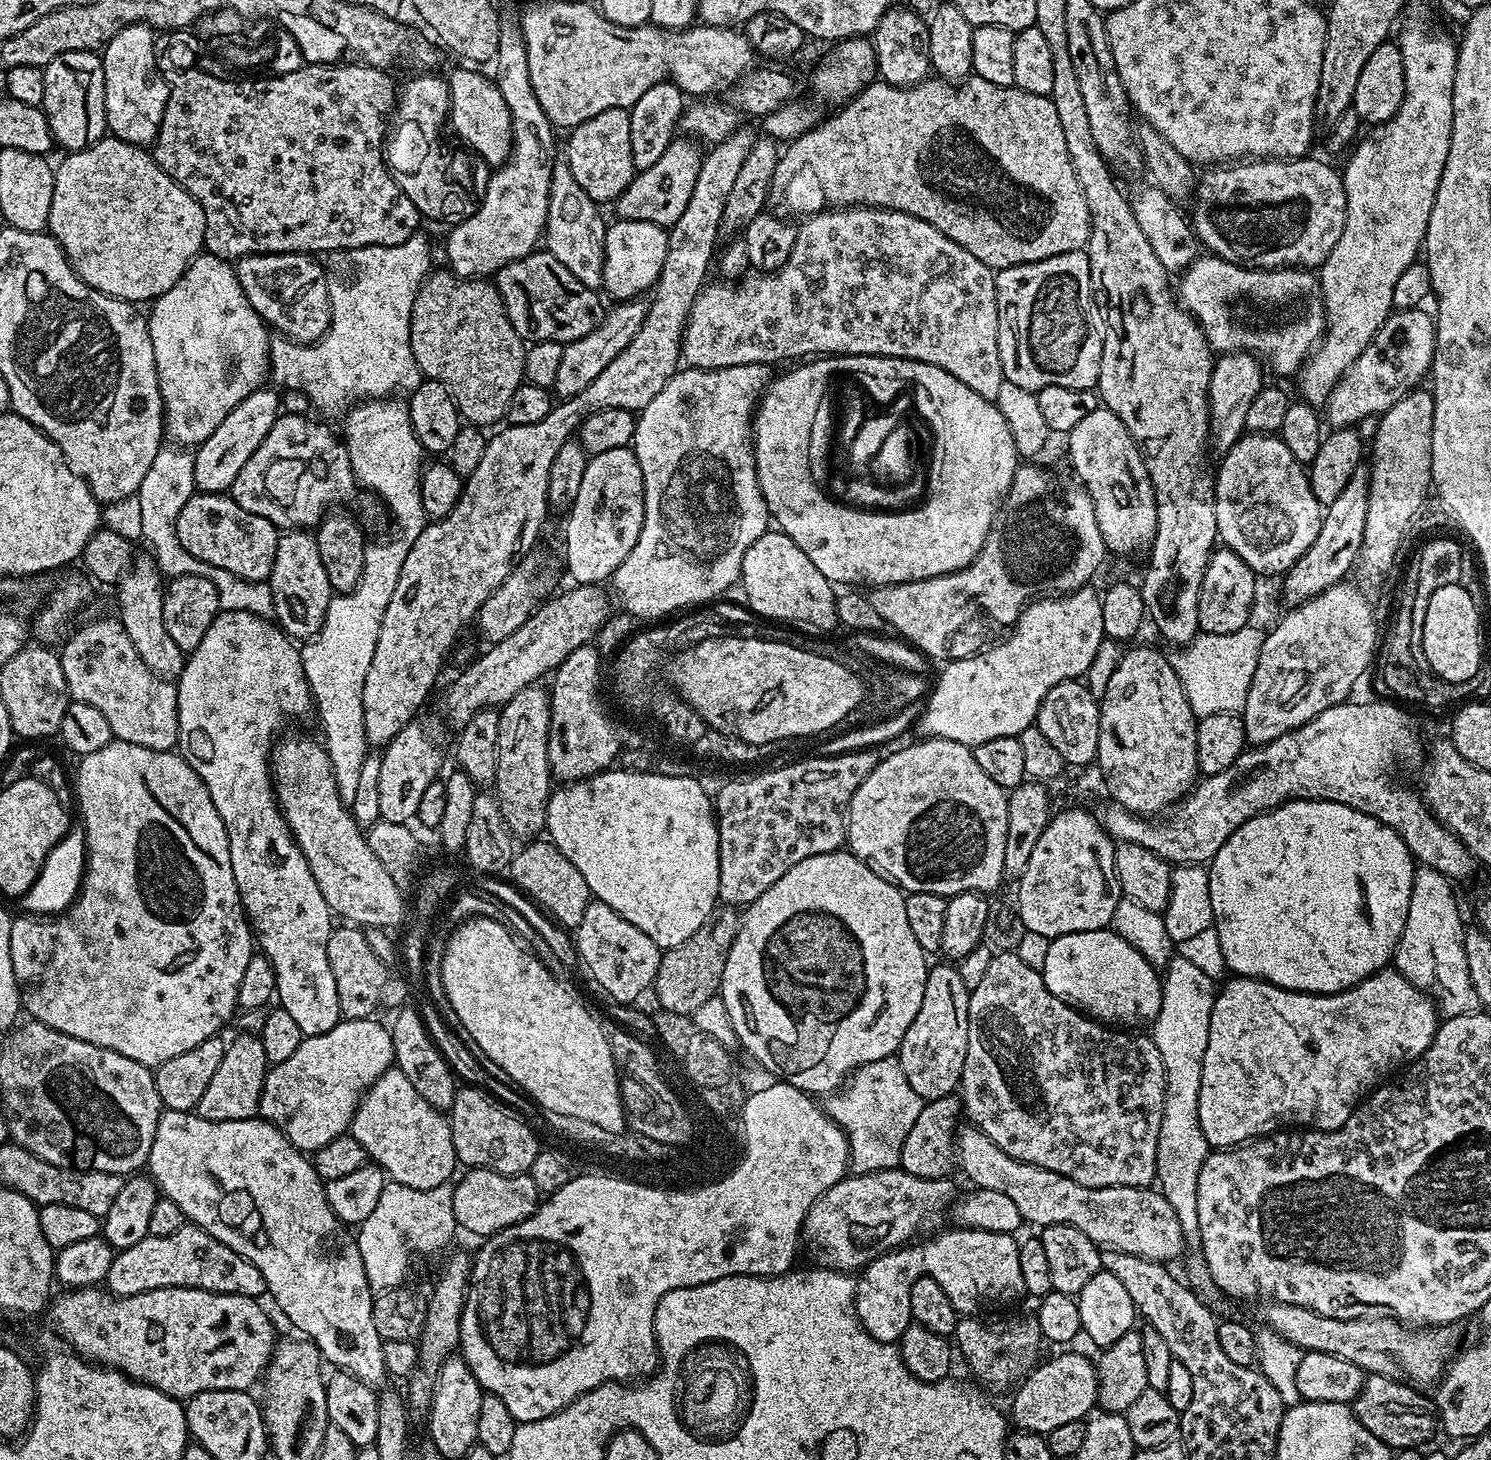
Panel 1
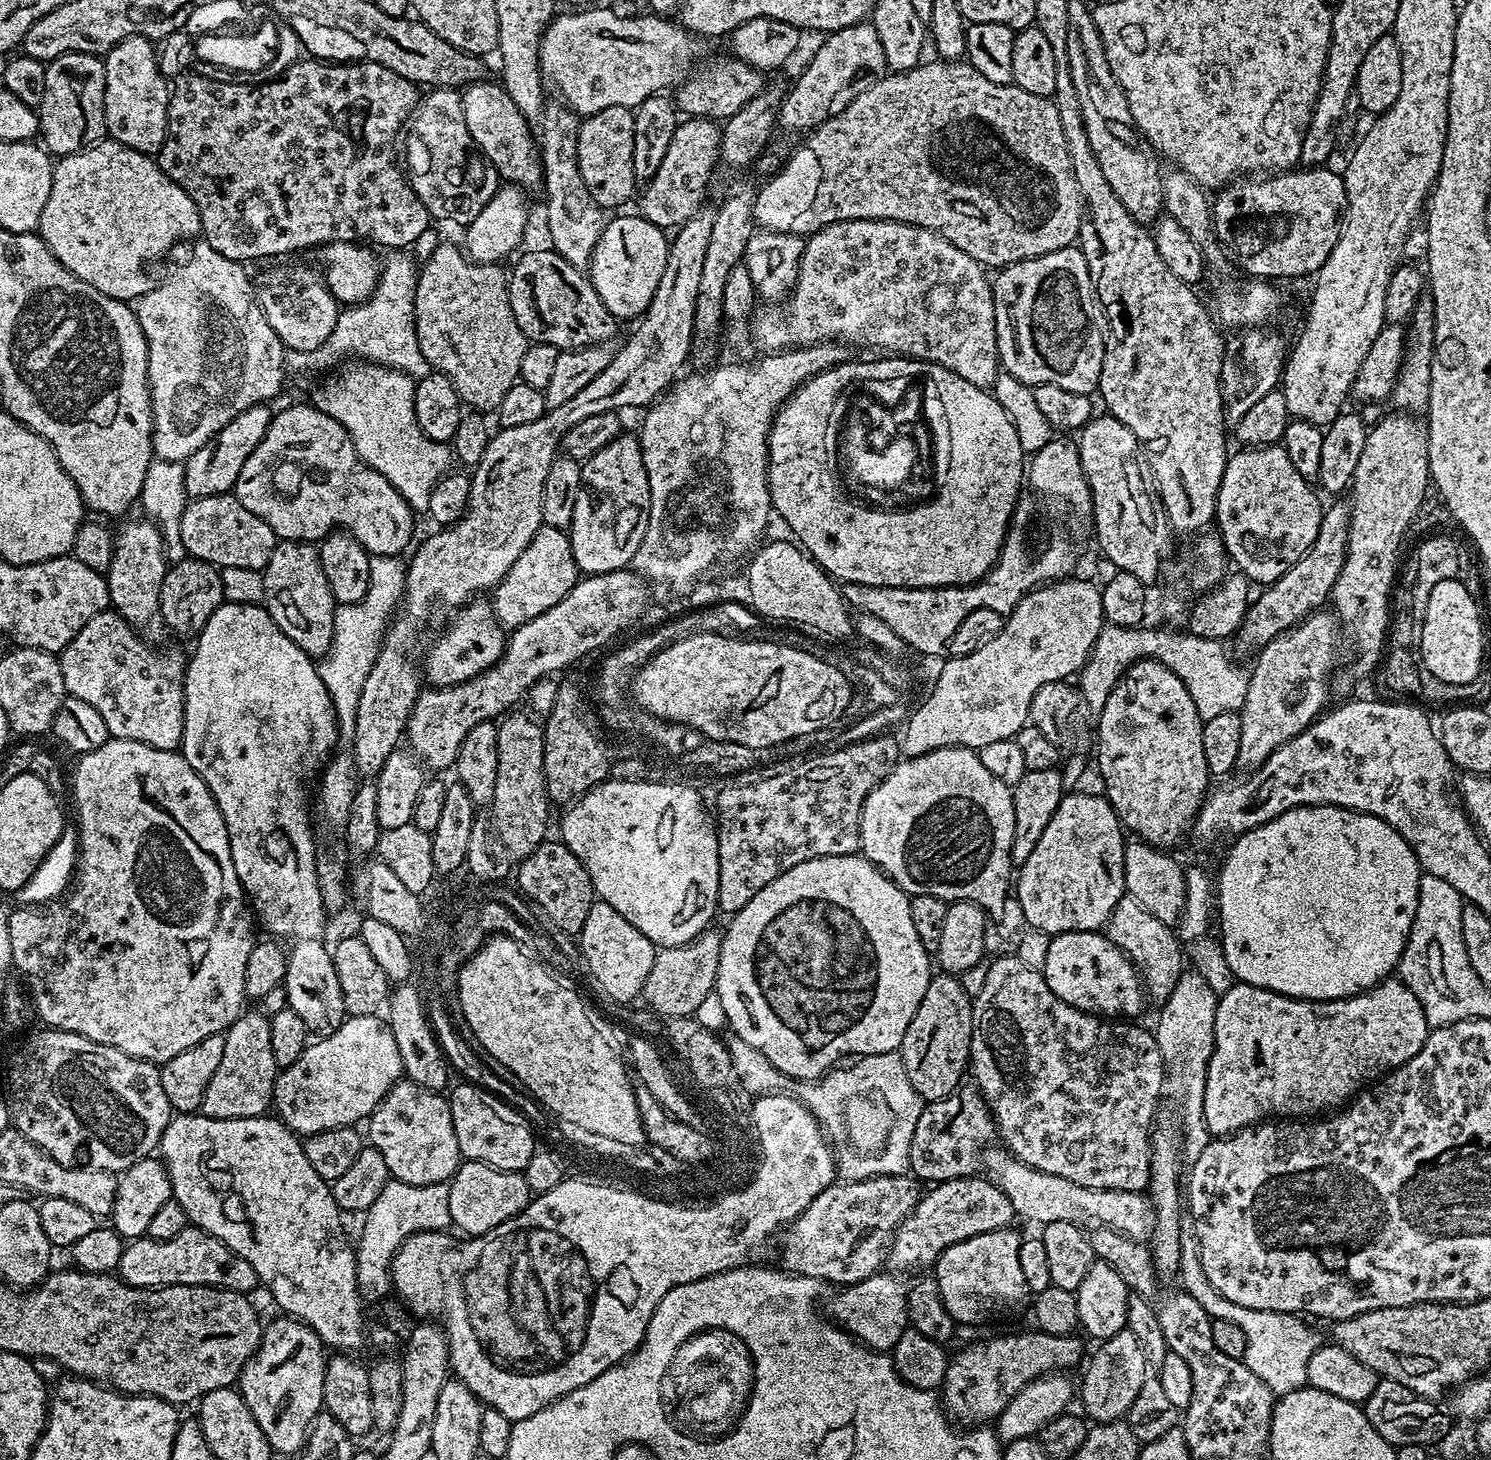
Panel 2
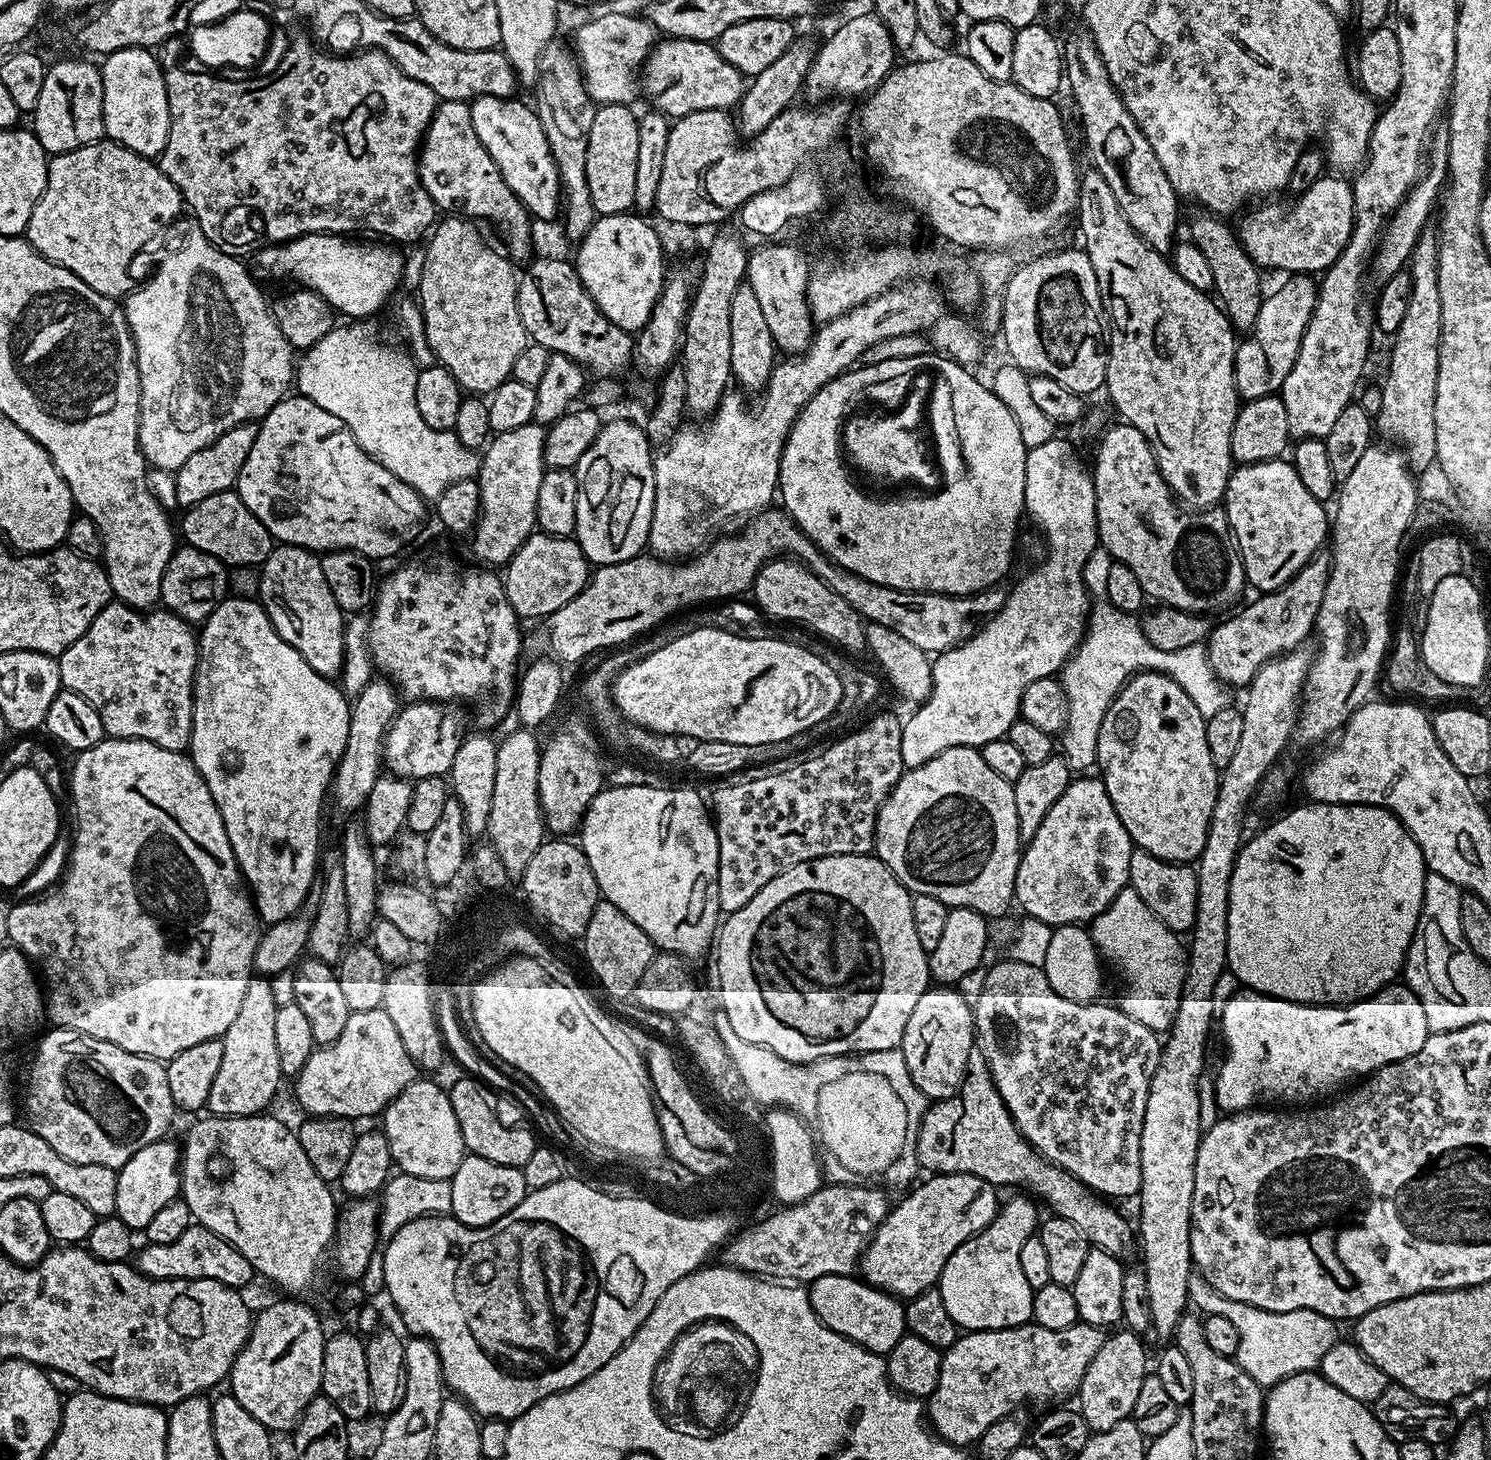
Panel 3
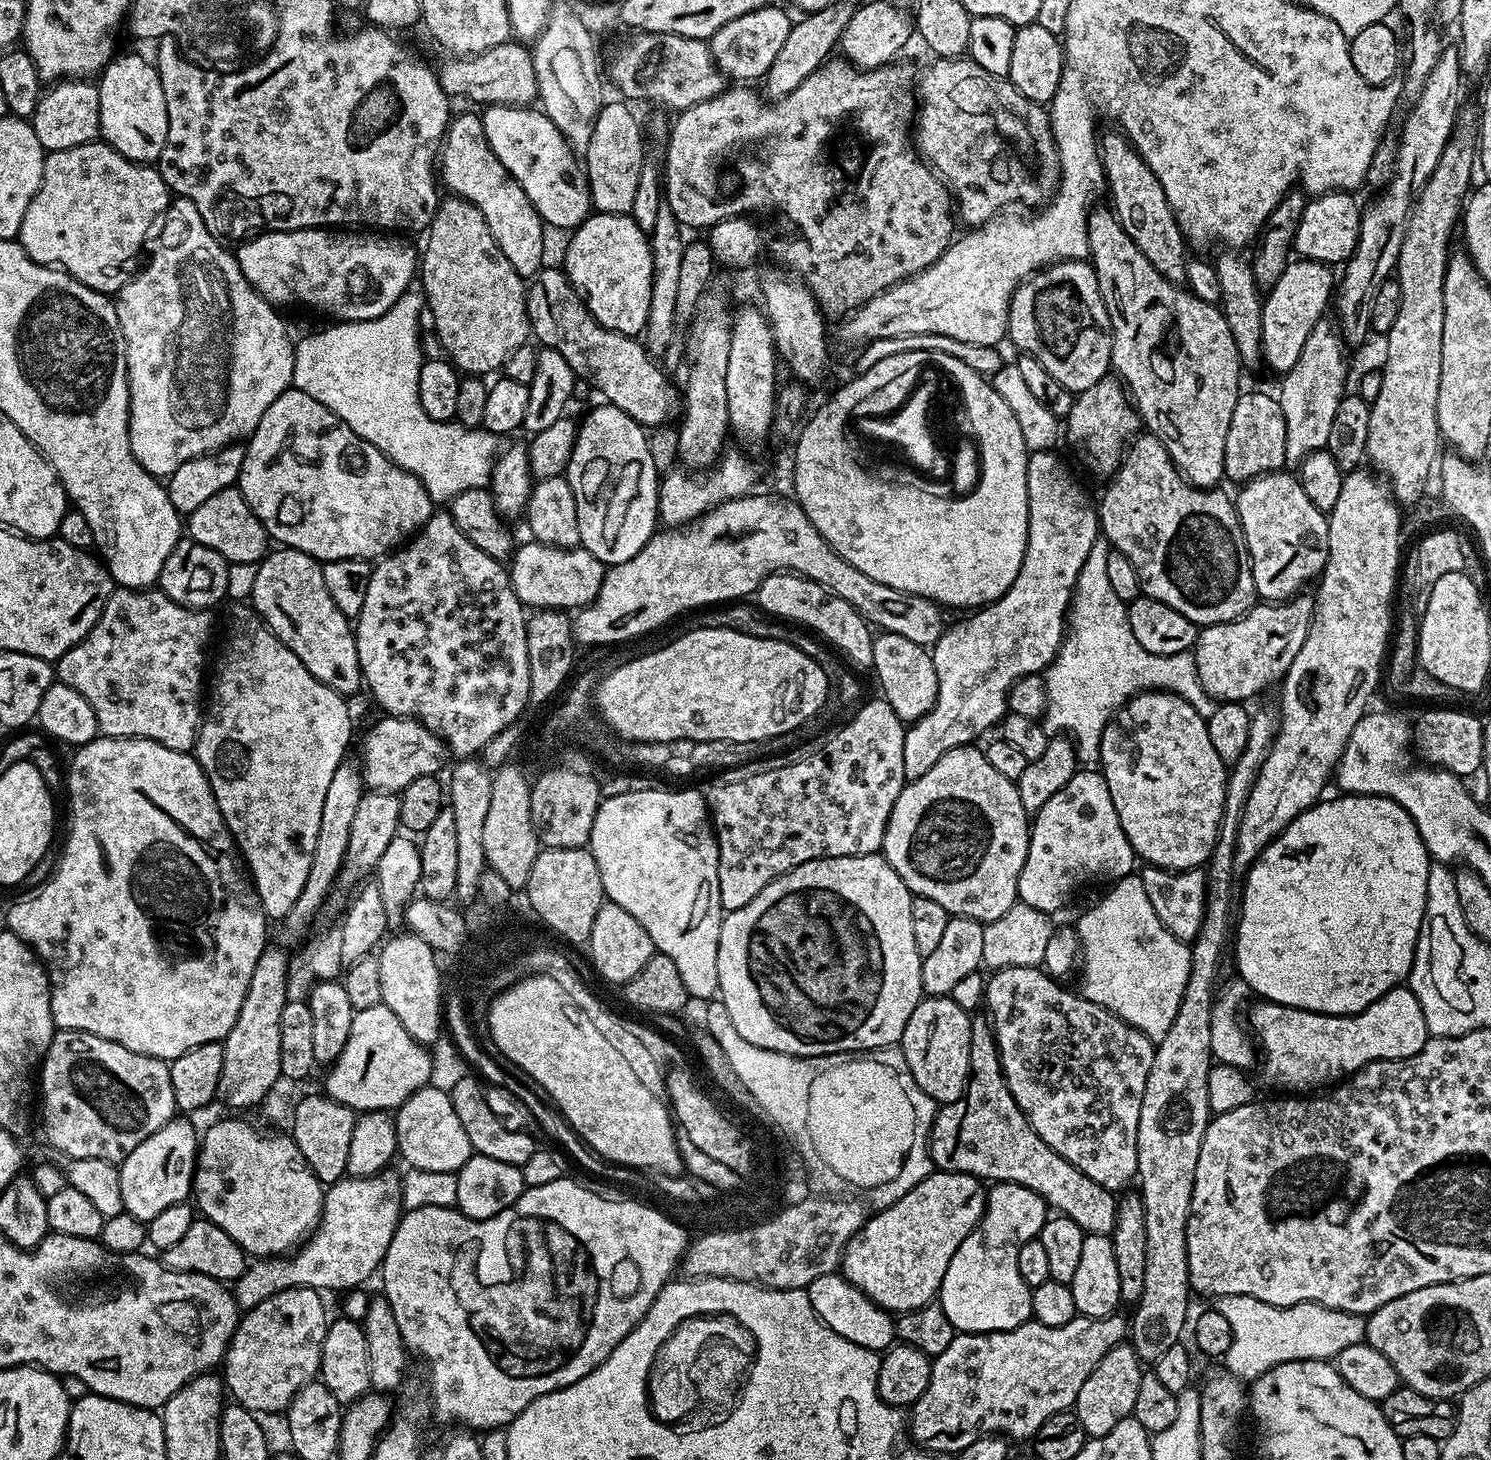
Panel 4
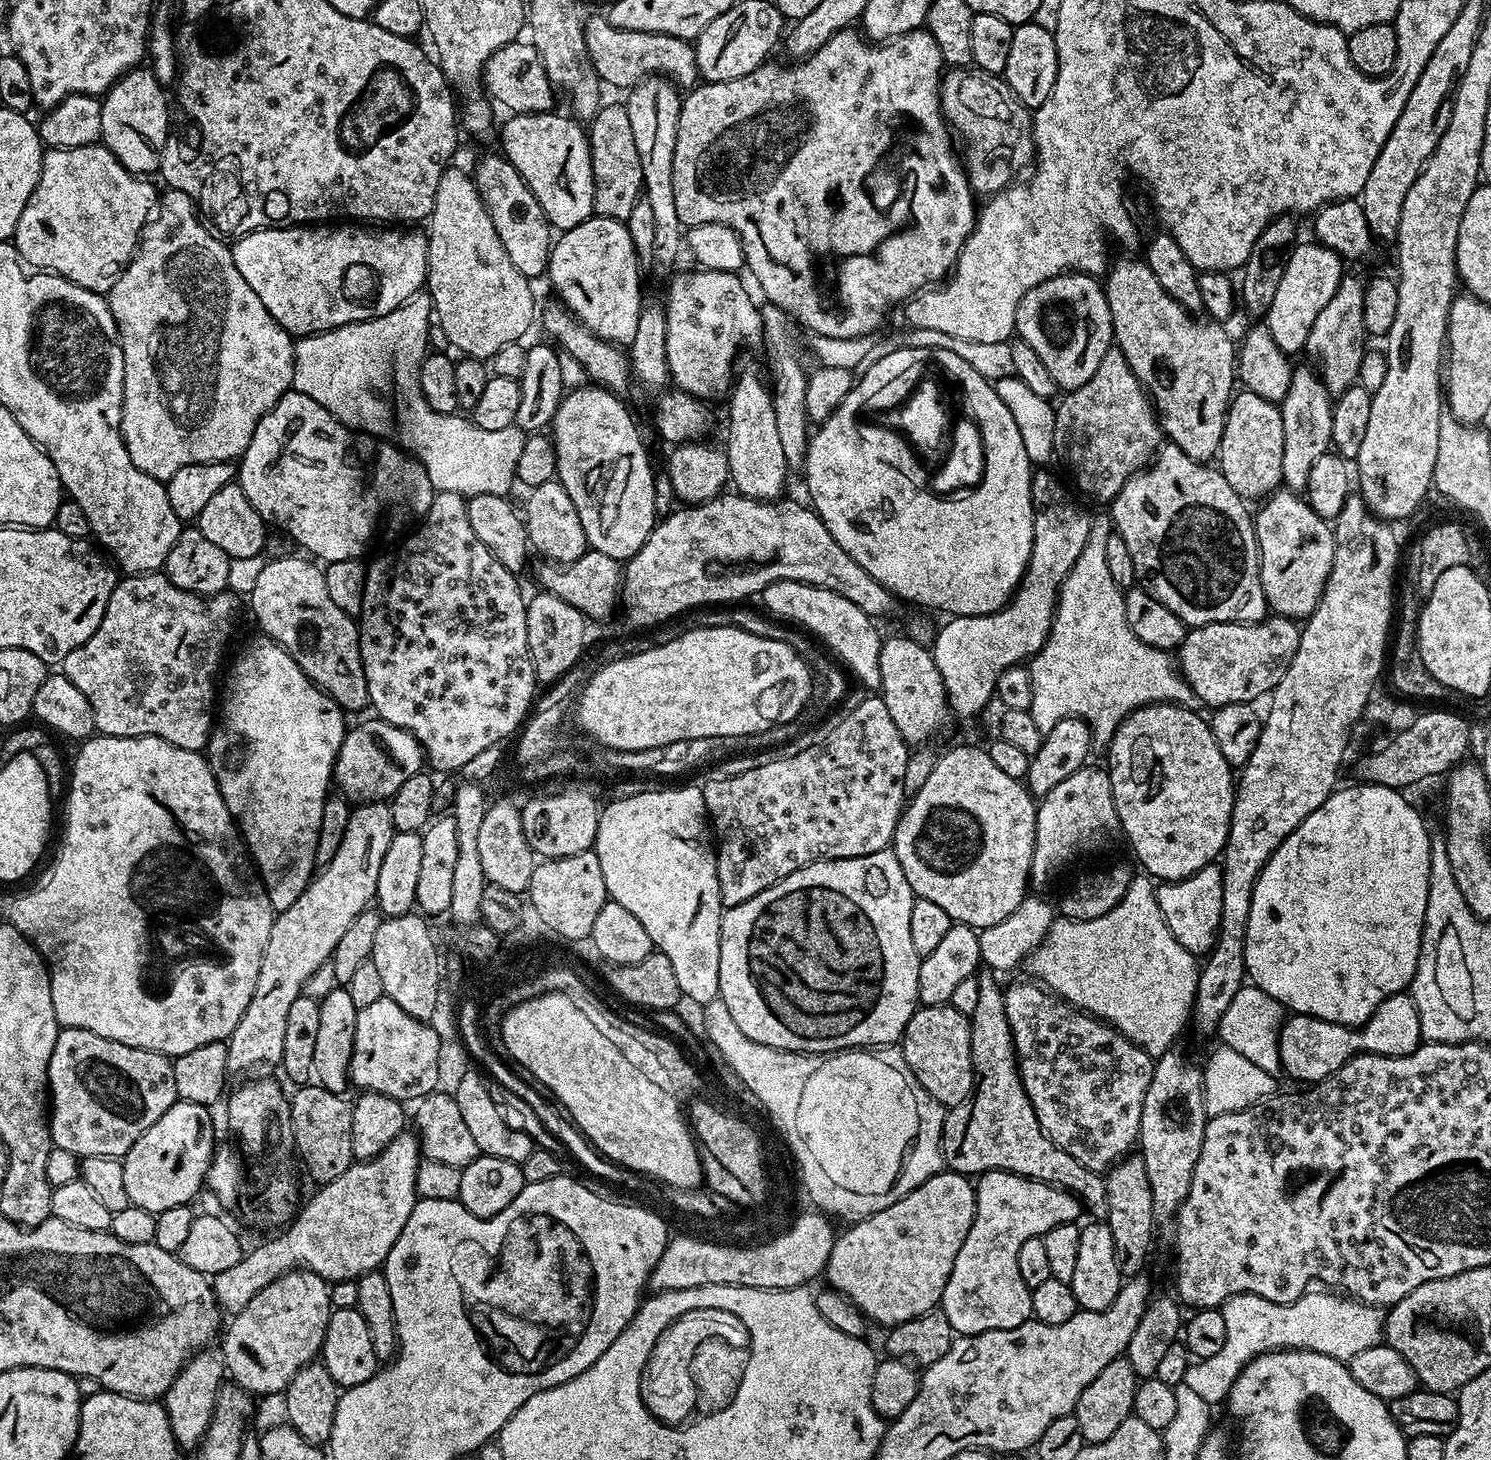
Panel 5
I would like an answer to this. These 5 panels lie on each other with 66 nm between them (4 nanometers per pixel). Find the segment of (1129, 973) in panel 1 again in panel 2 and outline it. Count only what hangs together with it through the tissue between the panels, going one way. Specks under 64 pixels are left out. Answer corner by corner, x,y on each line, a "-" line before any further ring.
1103,931
1061,932
1053,935
1046,953
1043,974
1054,995
1079,1012
1099,1014
1104,1018
1136,1018
1132,1016
1138,1015
1144,1008
1146,989
1140,973
1128,959
1128,955
1118,946
1114,946
1114,942
1110,942

